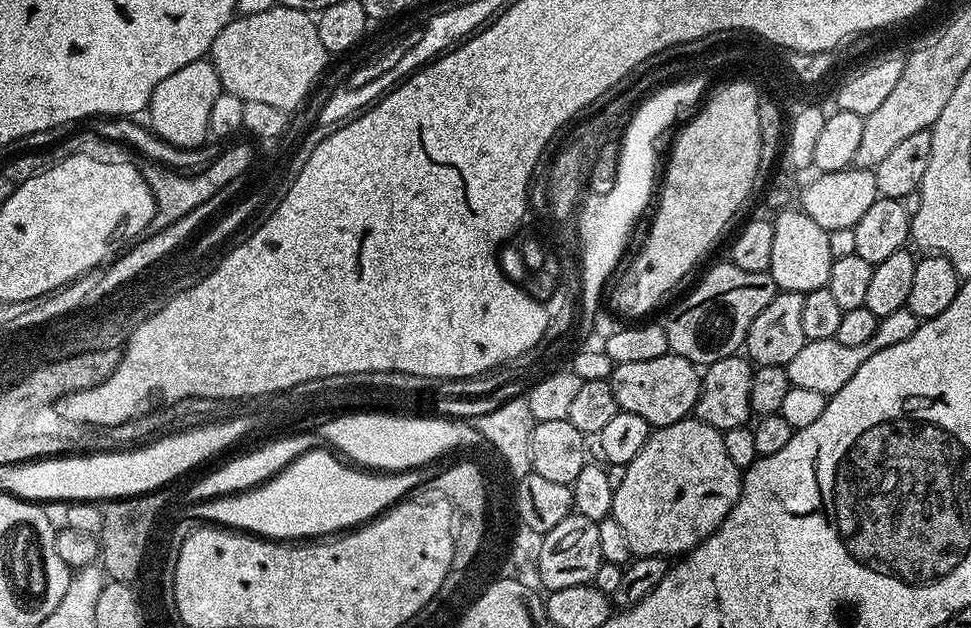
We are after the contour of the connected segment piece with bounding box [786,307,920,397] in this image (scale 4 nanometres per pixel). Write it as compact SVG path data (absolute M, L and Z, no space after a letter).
M899 308L894 310L893 314L881 317L876 323L874 336L870 338L870 342L864 342L860 346L845 346L835 340L835 337L807 341L802 346L802 350L798 350L798 354L794 354L794 358L786 365L792 387L818 390L818 394L826 397L837 393L858 372L859 366L862 366L867 358L872 357L878 350L910 338L919 323L919 317L909 308Z

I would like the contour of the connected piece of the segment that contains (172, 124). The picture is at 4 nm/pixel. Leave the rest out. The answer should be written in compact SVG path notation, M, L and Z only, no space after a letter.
M201 58L190 62L154 86L154 94L146 109L147 127L158 139L176 148L197 149L207 141L204 139L209 139L210 110L221 90L218 70L214 70L211 59Z

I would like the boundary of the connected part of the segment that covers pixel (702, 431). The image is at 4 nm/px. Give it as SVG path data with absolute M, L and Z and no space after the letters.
M695 418L679 420L665 428L655 429L649 435L646 446L638 450L638 454L627 466L622 486L614 489L612 517L618 522L618 526L622 526L633 557L636 558L683 557L719 528L740 497L742 472L726 452L724 433Z

